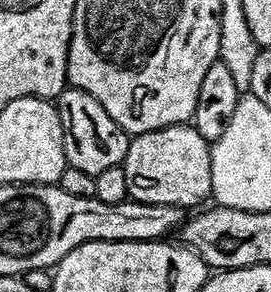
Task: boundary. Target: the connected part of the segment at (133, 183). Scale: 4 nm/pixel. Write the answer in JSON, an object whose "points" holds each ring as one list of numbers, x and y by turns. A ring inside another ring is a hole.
{"points":[[194,125,166,126,153,132,134,135,131,138,122,167,125,172,127,197,132,202,173,204,174,206,190,208,190,206,195,205,198,207,203,204,198,204,198,202,208,201,211,198,211,147,203,139,201,132,195,130]]}

